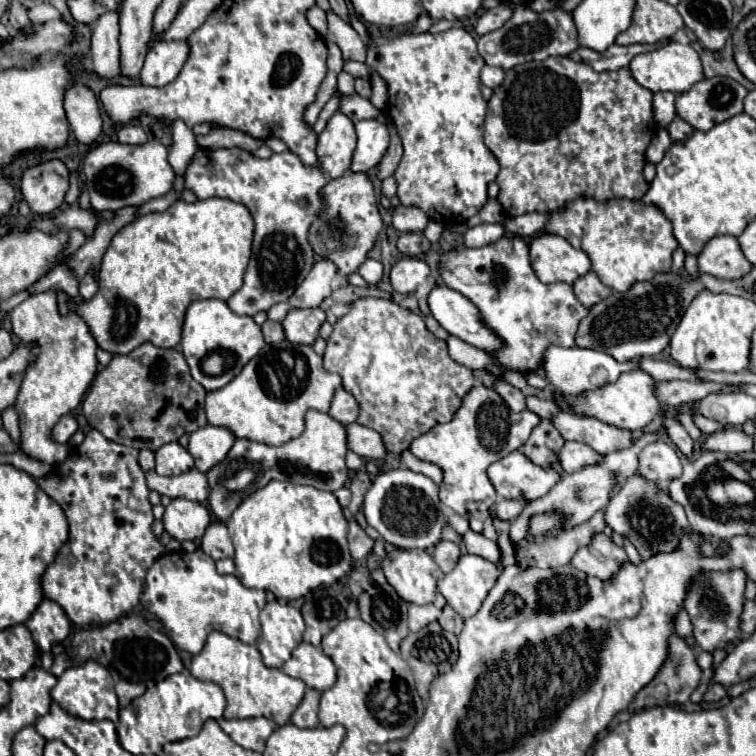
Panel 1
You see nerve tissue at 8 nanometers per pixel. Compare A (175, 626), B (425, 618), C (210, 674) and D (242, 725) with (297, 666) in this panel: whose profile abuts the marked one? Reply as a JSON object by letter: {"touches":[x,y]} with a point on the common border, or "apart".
{"A":"apart","B":"apart","C":{"touches":[293,677]},"D":"apart"}

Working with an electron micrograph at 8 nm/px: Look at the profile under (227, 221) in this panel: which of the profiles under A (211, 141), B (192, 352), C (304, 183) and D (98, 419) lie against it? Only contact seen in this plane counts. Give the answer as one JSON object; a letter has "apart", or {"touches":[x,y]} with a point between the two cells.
{"A":"apart","B":{"touches":[188,307]},"C":{"touches":[253,233]},"D":{"touches":[145,342]}}

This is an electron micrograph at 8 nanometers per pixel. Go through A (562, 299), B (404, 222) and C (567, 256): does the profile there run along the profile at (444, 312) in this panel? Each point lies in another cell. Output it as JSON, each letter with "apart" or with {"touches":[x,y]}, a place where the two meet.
{"A":{"touches":[478,315]},"B":"apart","C":"apart"}

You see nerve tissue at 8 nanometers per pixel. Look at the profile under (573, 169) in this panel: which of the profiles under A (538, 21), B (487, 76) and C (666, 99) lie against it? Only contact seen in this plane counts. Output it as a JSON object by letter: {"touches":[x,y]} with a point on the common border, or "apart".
{"A":{"touches":[537,60]},"B":{"touches":[502,81]},"C":{"touches":[653,112]}}

